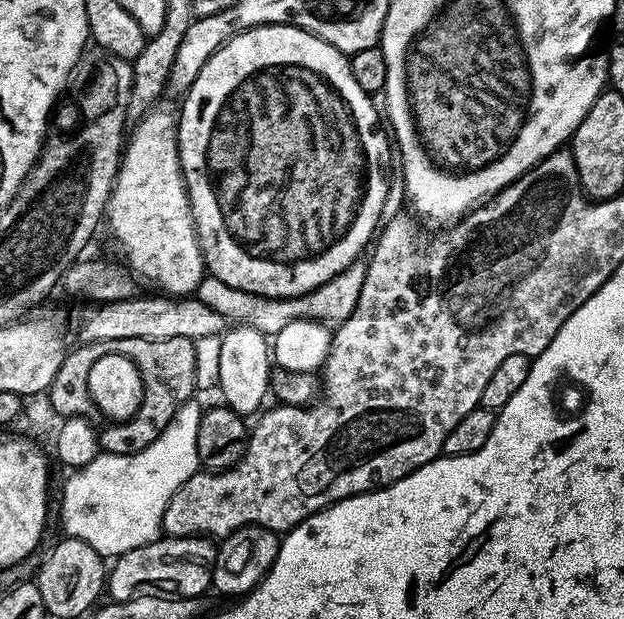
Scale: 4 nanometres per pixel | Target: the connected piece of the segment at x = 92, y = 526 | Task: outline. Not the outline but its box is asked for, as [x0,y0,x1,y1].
[62,400,203,560]

